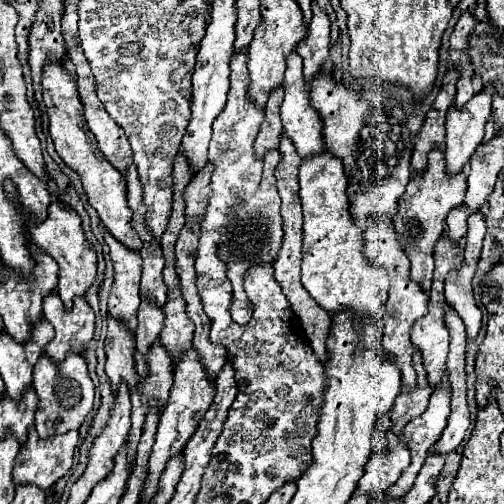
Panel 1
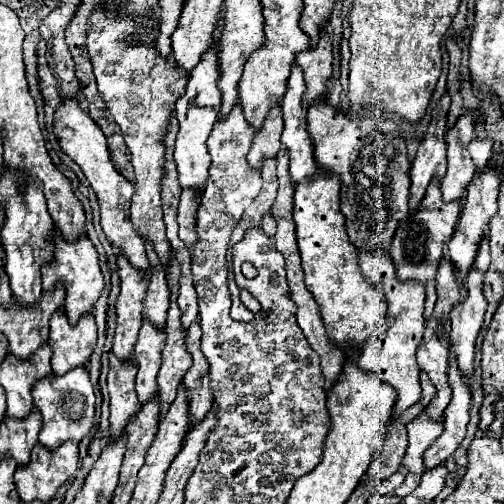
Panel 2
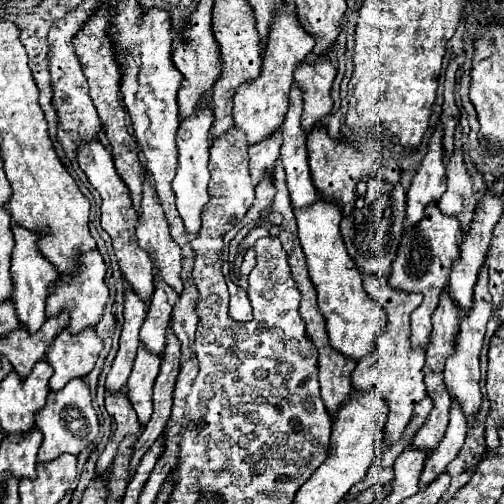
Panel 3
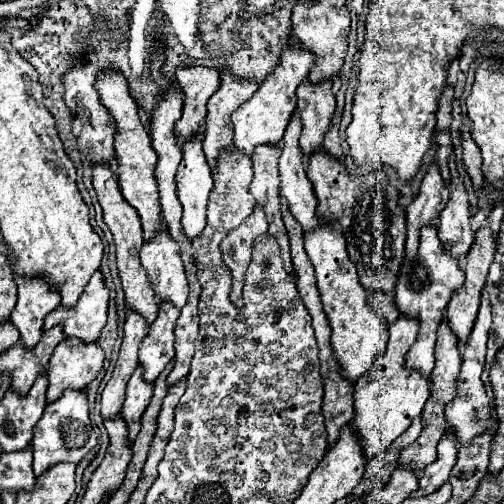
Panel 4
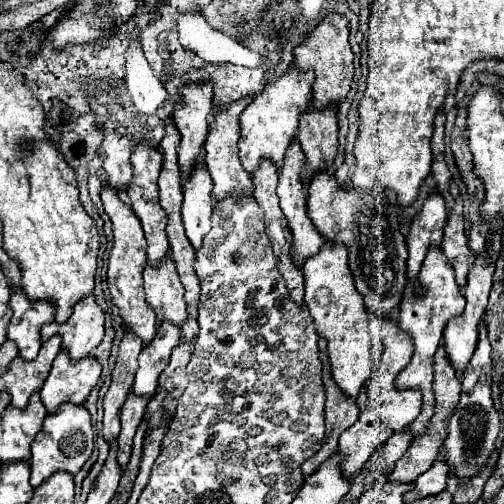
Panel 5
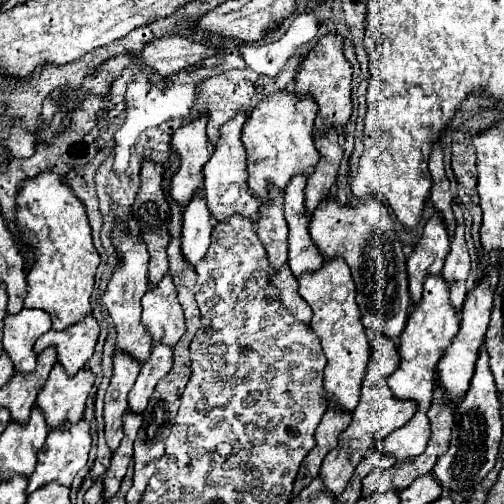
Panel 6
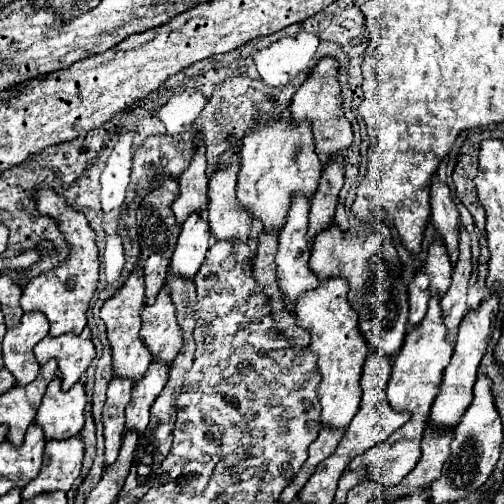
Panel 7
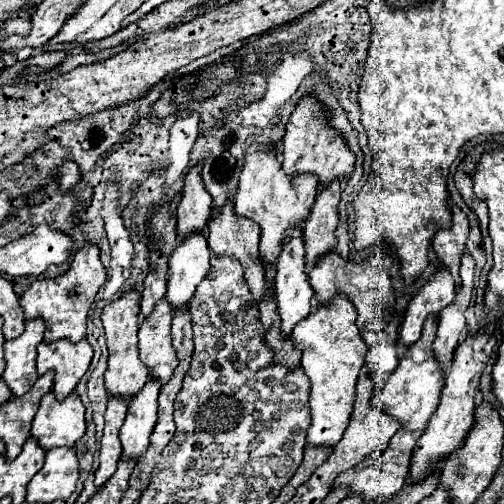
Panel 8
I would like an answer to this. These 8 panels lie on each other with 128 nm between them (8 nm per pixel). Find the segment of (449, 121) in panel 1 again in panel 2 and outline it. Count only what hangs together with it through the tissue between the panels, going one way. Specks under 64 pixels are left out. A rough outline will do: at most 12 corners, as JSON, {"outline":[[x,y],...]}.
{"outline":[[460,116],[446,132],[444,202],[464,202],[476,174],[468,154],[474,116]]}

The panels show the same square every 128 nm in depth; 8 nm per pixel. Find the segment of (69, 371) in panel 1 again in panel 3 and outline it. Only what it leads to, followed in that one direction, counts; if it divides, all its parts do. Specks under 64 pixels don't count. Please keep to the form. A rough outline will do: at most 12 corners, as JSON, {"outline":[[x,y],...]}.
{"outline":[[84,380],[50,392],[36,416],[38,462],[78,456],[98,436]]}

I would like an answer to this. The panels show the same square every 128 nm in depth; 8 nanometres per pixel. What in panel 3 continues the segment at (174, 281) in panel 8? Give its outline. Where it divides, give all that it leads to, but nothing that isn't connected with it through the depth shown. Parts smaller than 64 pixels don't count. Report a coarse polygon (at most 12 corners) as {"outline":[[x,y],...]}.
{"outline":[[212,110],[180,122],[172,182],[186,232],[208,202]]}

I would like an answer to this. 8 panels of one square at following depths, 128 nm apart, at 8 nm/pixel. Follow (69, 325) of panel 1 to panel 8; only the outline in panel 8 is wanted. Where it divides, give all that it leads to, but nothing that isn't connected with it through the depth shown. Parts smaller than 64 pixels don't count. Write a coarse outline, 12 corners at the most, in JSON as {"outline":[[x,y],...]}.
{"outline":[[76,394],[42,398],[32,422],[40,448],[72,448],[84,436]]}

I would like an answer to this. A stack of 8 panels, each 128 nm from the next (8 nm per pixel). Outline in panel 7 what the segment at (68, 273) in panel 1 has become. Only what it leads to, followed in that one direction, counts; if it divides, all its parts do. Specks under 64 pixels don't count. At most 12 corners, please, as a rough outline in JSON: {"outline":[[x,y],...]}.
{"outline":[[90,330],[46,336],[34,346],[40,366],[58,360],[62,390],[94,360]]}

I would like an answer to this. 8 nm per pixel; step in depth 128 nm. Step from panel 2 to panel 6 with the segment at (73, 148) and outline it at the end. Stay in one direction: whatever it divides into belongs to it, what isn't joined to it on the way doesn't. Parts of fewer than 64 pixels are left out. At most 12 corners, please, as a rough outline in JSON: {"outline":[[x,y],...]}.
{"outline":[[118,224],[122,262],[102,296],[118,332],[116,352],[148,360],[140,324],[148,290],[148,252]]}

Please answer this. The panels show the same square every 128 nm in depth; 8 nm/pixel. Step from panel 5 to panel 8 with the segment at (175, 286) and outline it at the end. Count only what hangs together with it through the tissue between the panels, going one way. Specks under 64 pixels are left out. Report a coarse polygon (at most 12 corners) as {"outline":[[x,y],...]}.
{"outline":[[160,300],[138,332],[150,378],[168,384],[178,366],[174,314]]}

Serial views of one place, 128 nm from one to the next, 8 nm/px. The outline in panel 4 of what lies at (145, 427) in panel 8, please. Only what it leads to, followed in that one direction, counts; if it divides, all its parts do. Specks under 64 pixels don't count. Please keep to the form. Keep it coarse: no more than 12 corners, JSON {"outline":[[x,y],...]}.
{"outline":[[160,304],[140,344],[144,380],[154,382],[174,358],[180,310]]}

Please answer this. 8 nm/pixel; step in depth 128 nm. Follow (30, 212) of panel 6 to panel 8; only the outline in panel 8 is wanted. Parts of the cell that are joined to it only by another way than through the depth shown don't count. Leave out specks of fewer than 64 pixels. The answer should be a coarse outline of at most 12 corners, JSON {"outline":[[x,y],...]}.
{"outline":[[98,246],[70,270],[34,282],[24,320],[42,318],[44,342],[86,340],[86,316],[106,282]]}

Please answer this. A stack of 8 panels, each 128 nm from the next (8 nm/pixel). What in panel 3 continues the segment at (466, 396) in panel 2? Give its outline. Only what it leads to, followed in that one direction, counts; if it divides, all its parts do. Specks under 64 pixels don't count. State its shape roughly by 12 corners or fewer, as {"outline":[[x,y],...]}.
{"outline":[[452,404],[446,434],[426,458],[420,490],[446,472],[464,444],[468,422]]}

